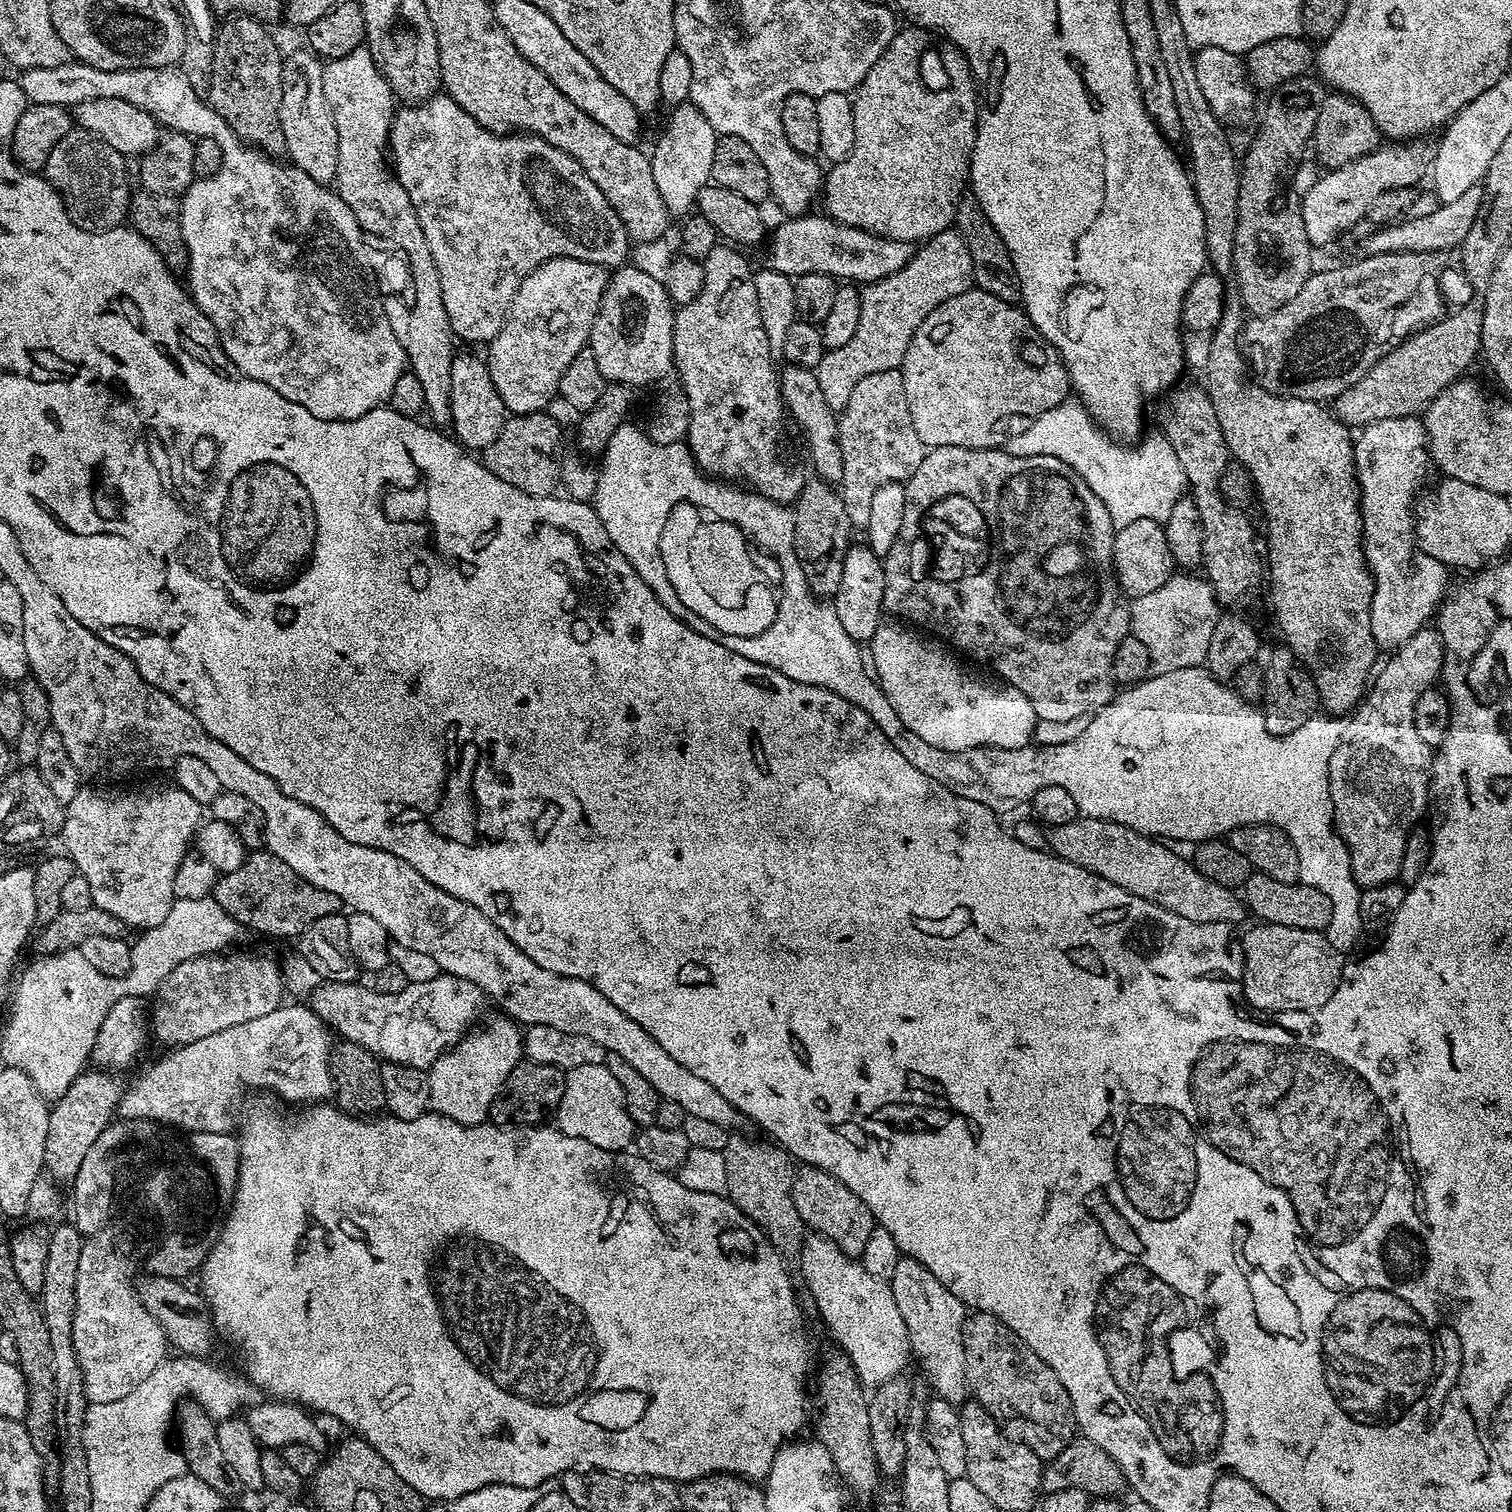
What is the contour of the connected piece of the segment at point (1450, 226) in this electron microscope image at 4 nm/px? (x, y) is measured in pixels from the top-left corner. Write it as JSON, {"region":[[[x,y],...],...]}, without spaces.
{"region":[[[1477,186],[1466,190],[1462,198],[1454,198],[1454,202],[1437,203],[1433,212],[1425,216],[1409,215],[1399,222],[1375,229],[1376,233],[1368,240],[1367,251],[1374,252],[1439,252],[1447,253],[1447,248],[1459,249],[1462,238],[1470,234],[1470,226],[1482,215],[1486,204],[1486,193],[1483,187]]]}

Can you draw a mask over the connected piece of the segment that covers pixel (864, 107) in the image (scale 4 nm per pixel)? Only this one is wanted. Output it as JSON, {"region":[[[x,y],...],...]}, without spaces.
{"region":[[[915,26],[901,27],[897,31],[896,37],[886,46],[882,58],[874,62],[870,74],[857,85],[852,96],[852,109],[854,110],[854,146],[852,153],[847,160],[838,160],[827,169],[826,175],[822,180],[822,204],[824,200],[823,211],[837,224],[845,224],[848,227],[858,227],[869,229],[880,237],[886,239],[901,240],[902,242],[915,245],[917,242],[923,242],[934,238],[940,232],[949,231],[953,227],[956,218],[956,208],[960,204],[961,196],[965,195],[966,185],[968,184],[968,167],[970,166],[970,157],[972,156],[972,147],[976,137],[976,121],[978,119],[978,89],[975,80],[972,79],[972,67],[968,60],[954,47],[945,47],[944,60],[948,63],[948,76],[952,79],[952,85],[944,88],[941,92],[927,92],[924,84],[920,81],[920,55],[924,52],[925,29]]]}

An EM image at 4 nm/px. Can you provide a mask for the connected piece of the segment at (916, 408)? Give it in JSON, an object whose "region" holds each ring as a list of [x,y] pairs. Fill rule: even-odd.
{"region":[[[975,286],[969,288],[967,292],[942,302],[942,306],[938,306],[938,310],[934,310],[934,314],[930,314],[926,322],[922,322],[922,326],[918,326],[914,338],[910,338],[906,358],[899,369],[902,374],[902,386],[906,386],[906,406],[910,410],[910,422],[914,422],[914,430],[918,438],[922,438],[925,449],[941,448],[942,446],[1000,448],[1007,445],[1008,440],[1014,438],[1014,434],[1022,434],[1022,430],[1026,430],[1034,422],[1034,418],[1046,414],[1046,410],[1058,406],[1058,402],[1067,400],[1070,396],[1068,371],[1062,358],[1056,352],[1054,345],[1042,338],[1042,334],[1024,313],[1023,307],[1010,302],[1002,302],[1002,298],[994,298],[994,294],[983,292]]]}

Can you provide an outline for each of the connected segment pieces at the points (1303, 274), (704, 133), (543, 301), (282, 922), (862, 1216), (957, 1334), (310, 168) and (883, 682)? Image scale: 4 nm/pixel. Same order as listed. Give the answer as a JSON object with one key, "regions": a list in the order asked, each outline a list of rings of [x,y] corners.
{"regions":[[[[1305,74],[1294,78],[1290,82],[1282,82],[1282,86],[1271,89],[1268,105],[1264,108],[1264,117],[1252,136],[1252,145],[1248,153],[1243,153],[1239,161],[1240,185],[1238,186],[1238,214],[1236,215],[1236,229],[1234,230],[1234,254],[1232,255],[1231,271],[1236,272],[1236,288],[1238,299],[1249,313],[1257,318],[1274,314],[1302,286],[1312,275],[1312,252],[1314,246],[1308,240],[1306,226],[1302,222],[1300,213],[1300,196],[1292,189],[1292,175],[1296,172],[1296,163],[1304,152],[1304,147],[1309,147],[1312,131],[1318,122],[1318,114],[1322,110],[1322,102],[1326,95],[1326,88],[1315,75]]],[[[691,102],[671,109],[672,117],[664,128],[664,137],[656,144],[656,149],[651,149],[650,159],[654,170],[654,182],[658,185],[658,194],[662,196],[662,202],[668,207],[673,217],[683,217],[693,211],[698,194],[712,179],[712,167],[714,166],[714,146],[718,139],[716,131],[702,118],[702,110],[698,110]]],[[[553,256],[545,264],[539,264],[524,279],[522,286],[518,286],[502,330],[498,330],[498,334],[487,345],[486,355],[494,390],[498,390],[498,398],[502,398],[505,409],[511,415],[525,416],[531,412],[543,412],[552,399],[557,399],[566,366],[570,366],[570,362],[574,362],[576,355],[587,345],[609,275],[609,269],[602,264],[582,262],[569,256]]],[[[252,850],[247,853],[238,866],[238,870],[223,873],[217,879],[212,890],[213,900],[234,918],[241,929],[257,928],[268,936],[299,937],[301,932],[310,926],[310,922],[318,922],[318,918],[341,915],[342,905],[338,894],[330,894],[330,890],[322,890],[322,886],[314,886],[306,882],[282,858],[278,858],[267,850]]],[[[801,1163],[792,1174],[792,1197],[805,1229],[830,1238],[830,1242],[853,1258],[859,1258],[862,1250],[866,1250],[866,1241],[878,1225],[866,1202],[862,1202],[854,1190],[842,1186],[838,1178],[826,1174],[814,1164]]],[[[902,1258],[890,1281],[894,1302],[898,1302],[898,1310],[902,1314],[902,1322],[906,1322],[906,1330],[910,1338],[912,1356],[920,1363],[928,1384],[933,1388],[935,1395],[941,1400],[959,1406],[964,1403],[969,1395],[968,1383],[966,1382],[966,1354],[962,1346],[962,1326],[966,1315],[966,1305],[922,1262]]],[[[311,50],[303,51],[283,57],[280,121],[282,134],[286,134],[284,150],[287,159],[302,170],[302,174],[310,174],[319,184],[331,185],[338,170],[338,126],[334,126],[326,94],[322,94],[324,64],[321,57]]],[[[882,622],[874,630],[870,668],[905,728],[918,734],[922,742],[951,752],[971,748],[1027,748],[1033,743],[1032,731],[1036,729],[1037,719],[1026,694],[1010,684],[987,684],[971,676],[951,651],[943,652],[927,644],[923,635],[903,623],[892,623],[896,624]]]]}

